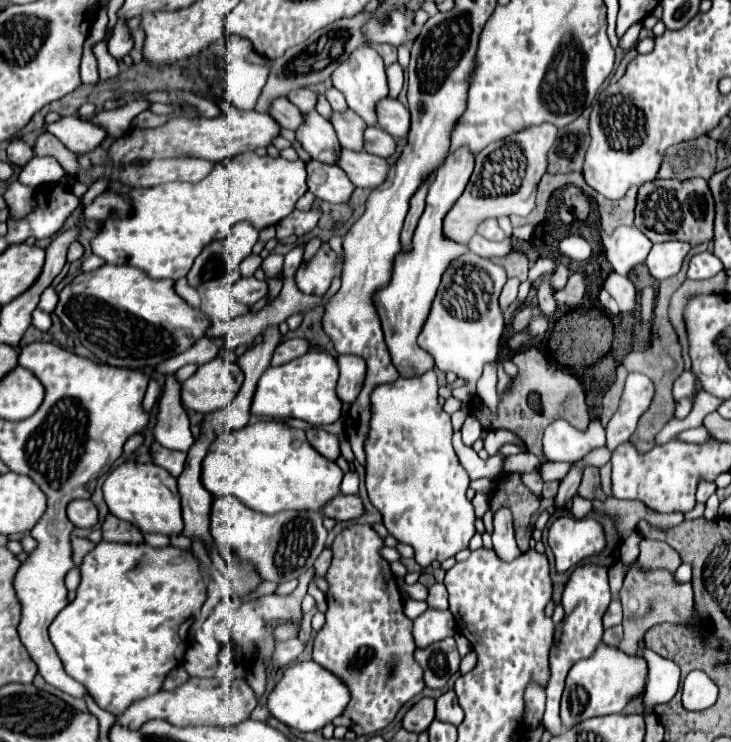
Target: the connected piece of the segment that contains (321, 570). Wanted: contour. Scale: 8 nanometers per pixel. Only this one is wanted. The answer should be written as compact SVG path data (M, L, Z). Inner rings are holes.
M324 548L324 550L322 550L322 554L318 556L316 564L314 564L316 574L318 574L320 578L326 574L326 570L328 570L328 566L330 566L330 560L332 560L332 550L330 550L330 548Z

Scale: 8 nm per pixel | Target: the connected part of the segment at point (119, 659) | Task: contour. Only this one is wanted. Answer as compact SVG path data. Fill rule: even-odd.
M100 542L92 552L88 552L80 564L80 586L78 586L78 596L74 598L74 602L70 602L58 616L56 620L50 624L50 640L66 668L66 672L78 680L80 684L84 684L90 692L90 696L96 700L96 704L102 708L102 710L108 710L112 712L114 716L122 714L134 700L138 698L144 698L148 694L156 694L160 688L162 688L162 682L164 682L164 676L176 668L180 664L180 650L186 650L188 648L188 628L198 620L200 616L200 608L202 604L206 602L208 594L206 594L206 582L200 574L200 568L198 568L198 562L196 558L192 556L192 552L182 552L182 550L176 550L174 546L166 546L162 550L154 550L150 546L120 546L120 544L114 544L114 542Z

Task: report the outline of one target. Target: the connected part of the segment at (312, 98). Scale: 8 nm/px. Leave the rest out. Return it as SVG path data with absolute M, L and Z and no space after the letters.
M298 88L288 94L288 100L296 104L302 112L310 112L316 106L316 94L310 88Z

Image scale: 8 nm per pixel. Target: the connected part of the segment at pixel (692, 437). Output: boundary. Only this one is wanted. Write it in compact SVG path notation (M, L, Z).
M700 426L700 428L684 430L684 432L680 432L676 438L684 442L706 442L706 438L712 438L712 436L708 436L708 432Z

